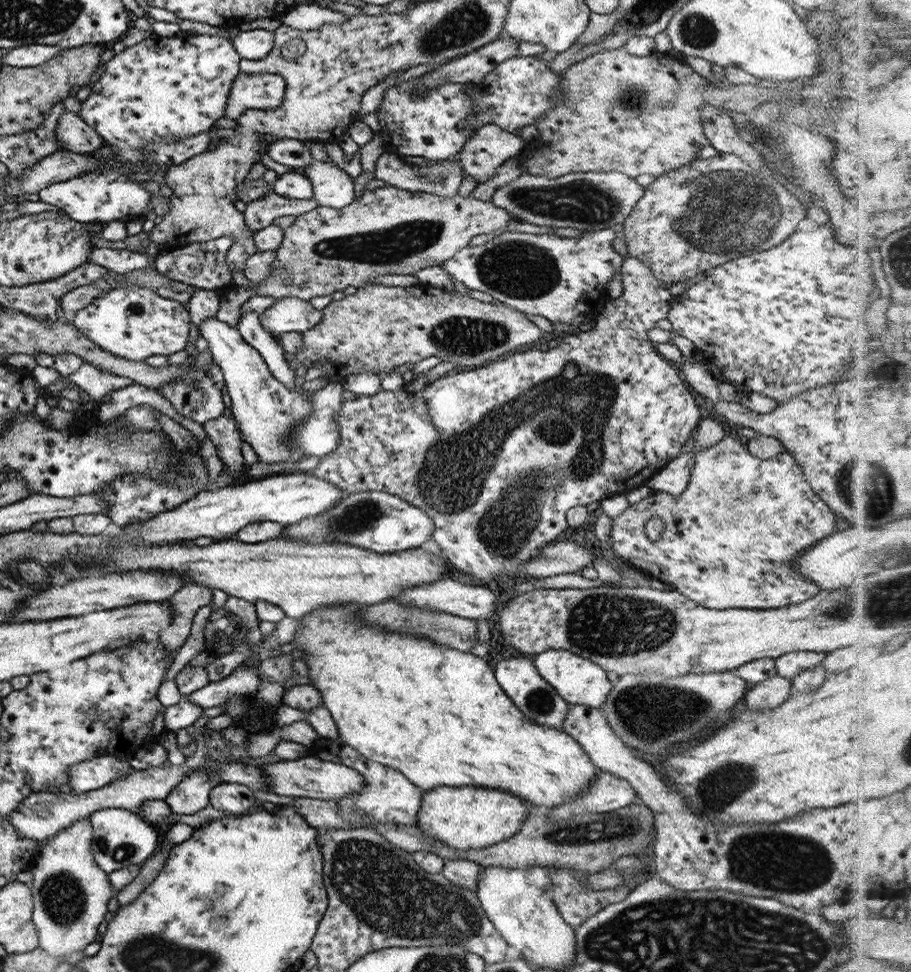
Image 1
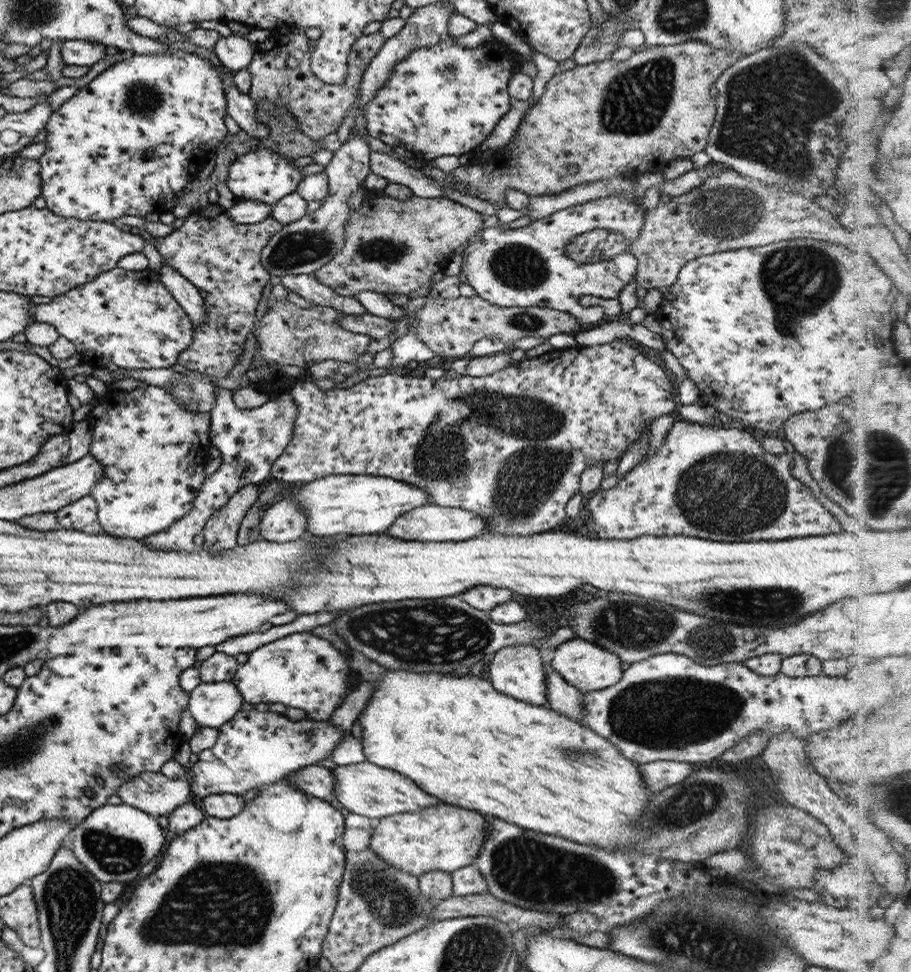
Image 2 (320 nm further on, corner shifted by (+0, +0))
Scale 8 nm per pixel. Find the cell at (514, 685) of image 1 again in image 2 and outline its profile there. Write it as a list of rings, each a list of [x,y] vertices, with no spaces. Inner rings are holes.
[[[511,645],[496,650],[489,659],[488,679],[495,691],[533,706],[547,706],[545,673],[539,651],[533,645]]]

